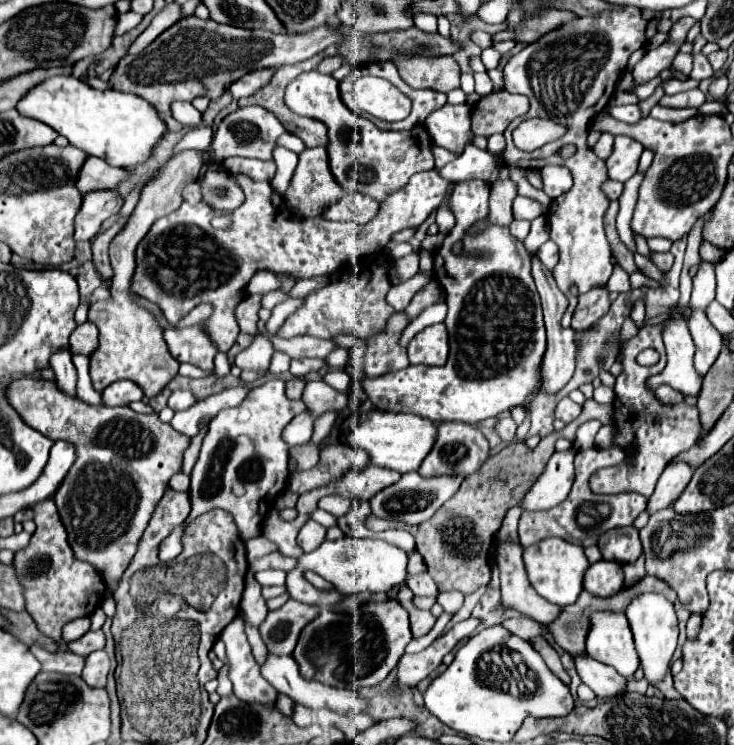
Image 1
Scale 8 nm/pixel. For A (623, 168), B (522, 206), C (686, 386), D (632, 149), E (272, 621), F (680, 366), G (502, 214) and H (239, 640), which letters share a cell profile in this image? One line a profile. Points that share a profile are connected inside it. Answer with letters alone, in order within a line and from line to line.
A D
B
C F
E
G
H

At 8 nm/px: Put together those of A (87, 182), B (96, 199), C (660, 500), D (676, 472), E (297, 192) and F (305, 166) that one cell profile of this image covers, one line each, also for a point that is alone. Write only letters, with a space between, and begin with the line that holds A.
A
B
C D
E F

